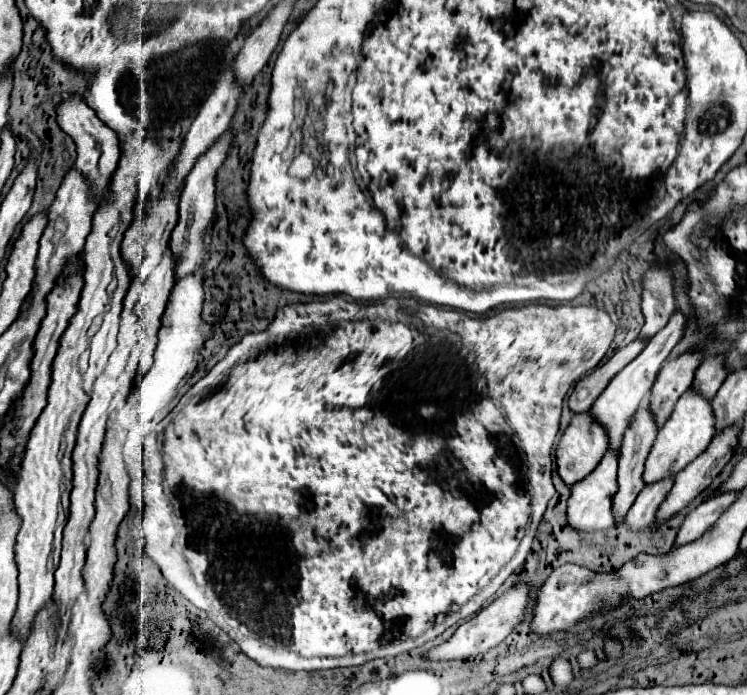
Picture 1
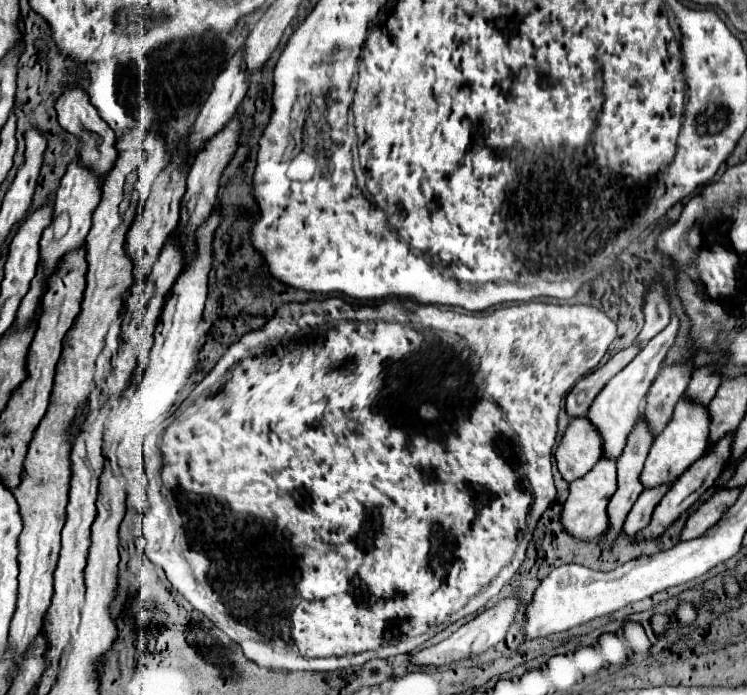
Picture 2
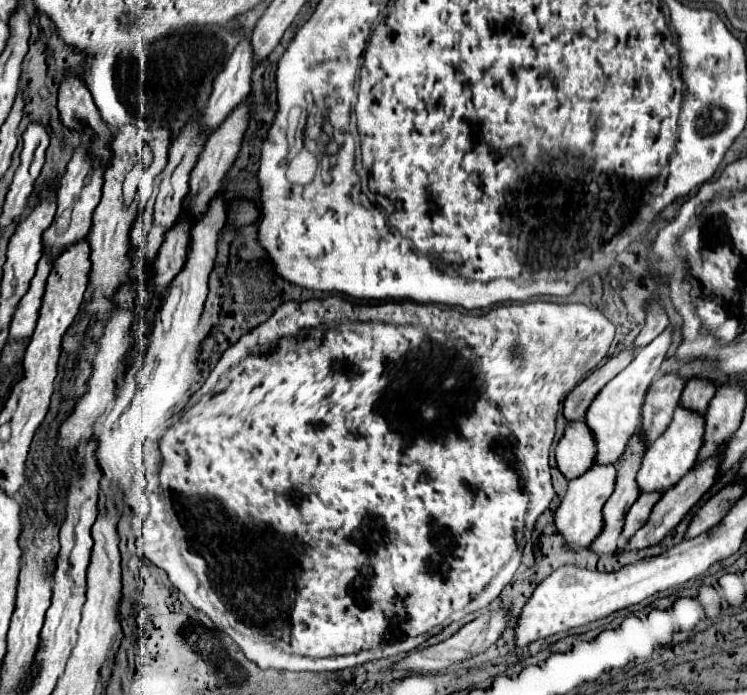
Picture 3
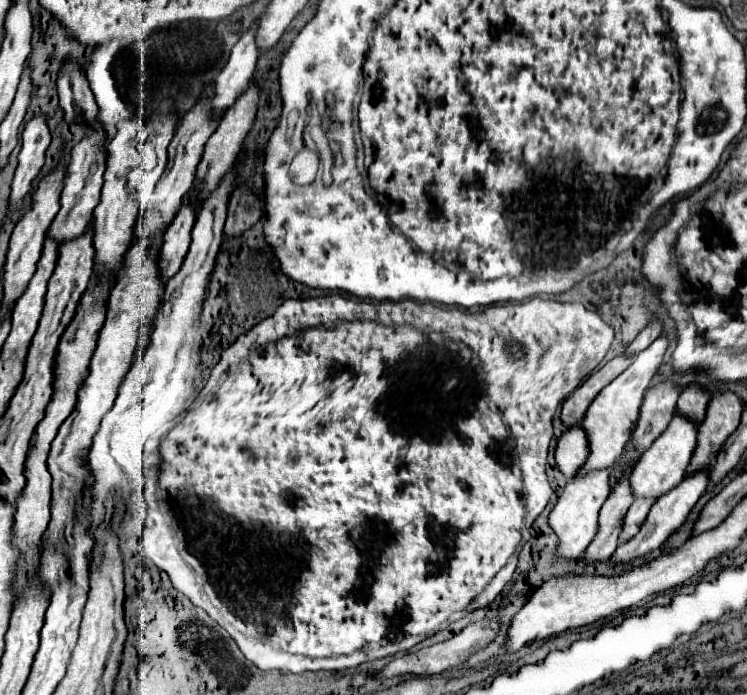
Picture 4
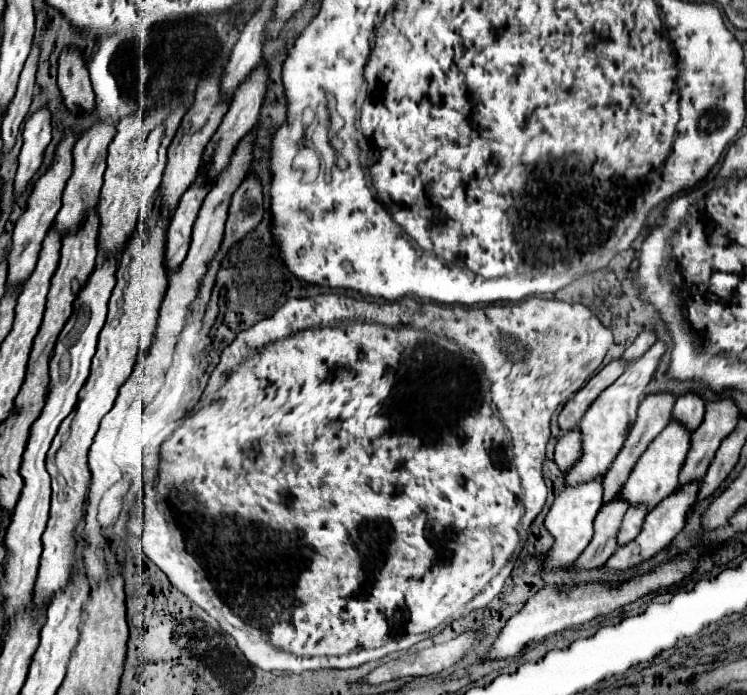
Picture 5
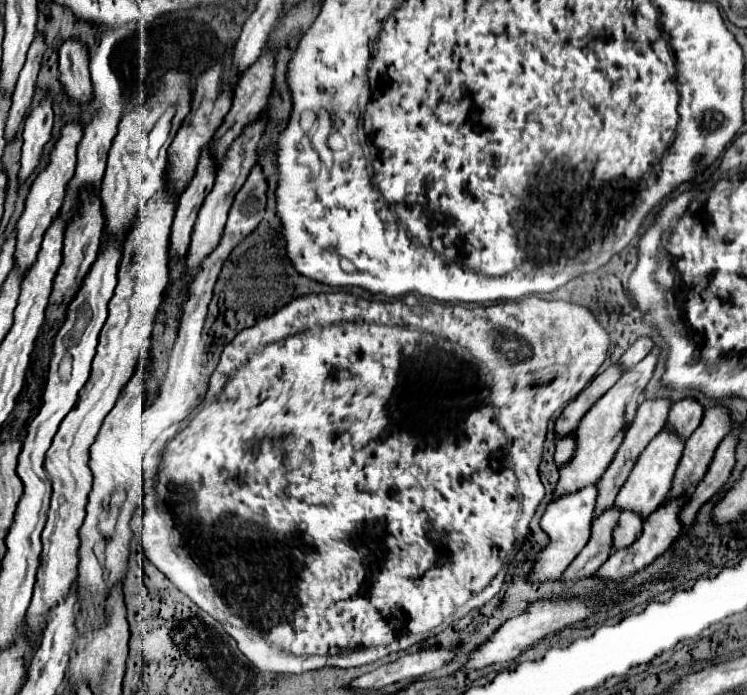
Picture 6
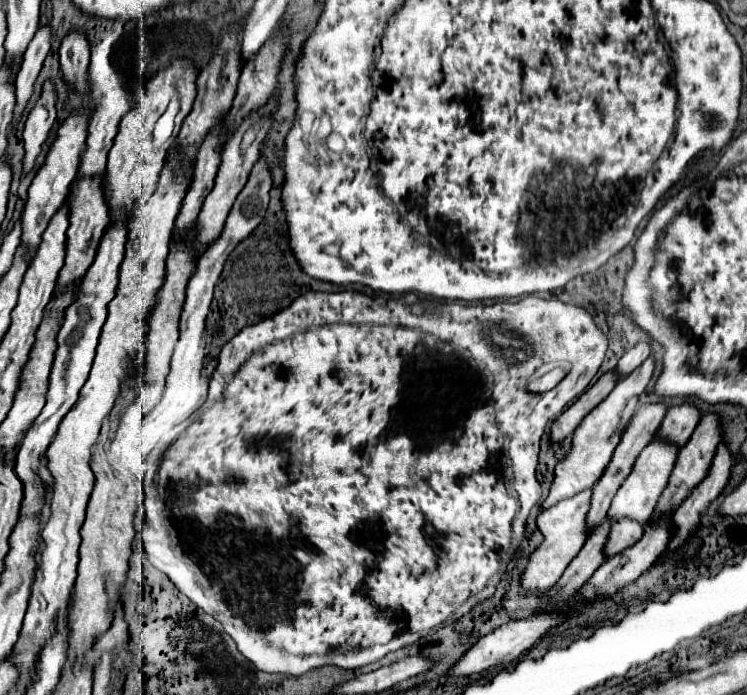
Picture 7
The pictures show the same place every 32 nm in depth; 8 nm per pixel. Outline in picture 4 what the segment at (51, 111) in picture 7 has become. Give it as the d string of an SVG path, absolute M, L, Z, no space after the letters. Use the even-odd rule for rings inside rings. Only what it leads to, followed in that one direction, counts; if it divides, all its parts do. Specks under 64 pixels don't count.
M36 114L26 122L22 132L22 150L18 154L18 168L12 182L10 208L18 208L22 198L28 194L32 180L38 176L44 164L44 152L50 144L50 130L46 122L46 114Z

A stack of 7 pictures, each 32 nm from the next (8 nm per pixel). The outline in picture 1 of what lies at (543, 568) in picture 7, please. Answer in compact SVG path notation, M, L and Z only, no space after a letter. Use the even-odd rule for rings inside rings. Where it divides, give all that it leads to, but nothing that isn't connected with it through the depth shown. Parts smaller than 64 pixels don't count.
M608 452L608 454L604 454L600 464L584 480L576 482L570 488L566 518L568 518L568 526L572 530L576 530L576 532L598 532L598 530L606 530L614 524L610 504L612 504L612 496L618 490L616 468L618 468L618 456L614 452Z

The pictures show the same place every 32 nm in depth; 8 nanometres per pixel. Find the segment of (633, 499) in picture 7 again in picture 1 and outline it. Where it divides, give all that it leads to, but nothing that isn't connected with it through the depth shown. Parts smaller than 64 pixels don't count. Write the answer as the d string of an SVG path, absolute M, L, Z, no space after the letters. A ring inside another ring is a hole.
M686 390L676 402L672 416L668 418L668 422L654 440L654 446L644 466L644 484L654 484L656 480L664 480L668 476L676 476L678 472L682 472L682 468L686 468L688 462L692 462L708 448L708 444L714 438L712 430L714 430L714 414L710 402L704 396Z

